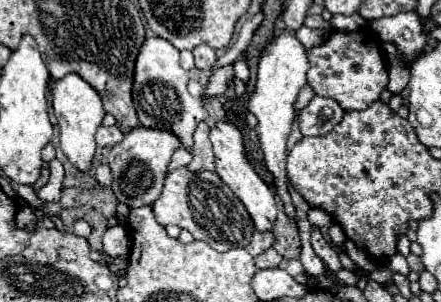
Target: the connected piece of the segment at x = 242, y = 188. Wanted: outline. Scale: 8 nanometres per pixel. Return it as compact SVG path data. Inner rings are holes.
M217 122L211 132L211 144L215 150L215 172L219 174L219 178L233 190L233 194L243 202L243 206L247 208L255 230L259 232L271 232L275 218L277 218L277 204L275 204L275 192L273 188L263 182L257 172L253 170L253 166L247 162L245 158L245 148L243 148L243 136L241 132L229 124L229 122Z

